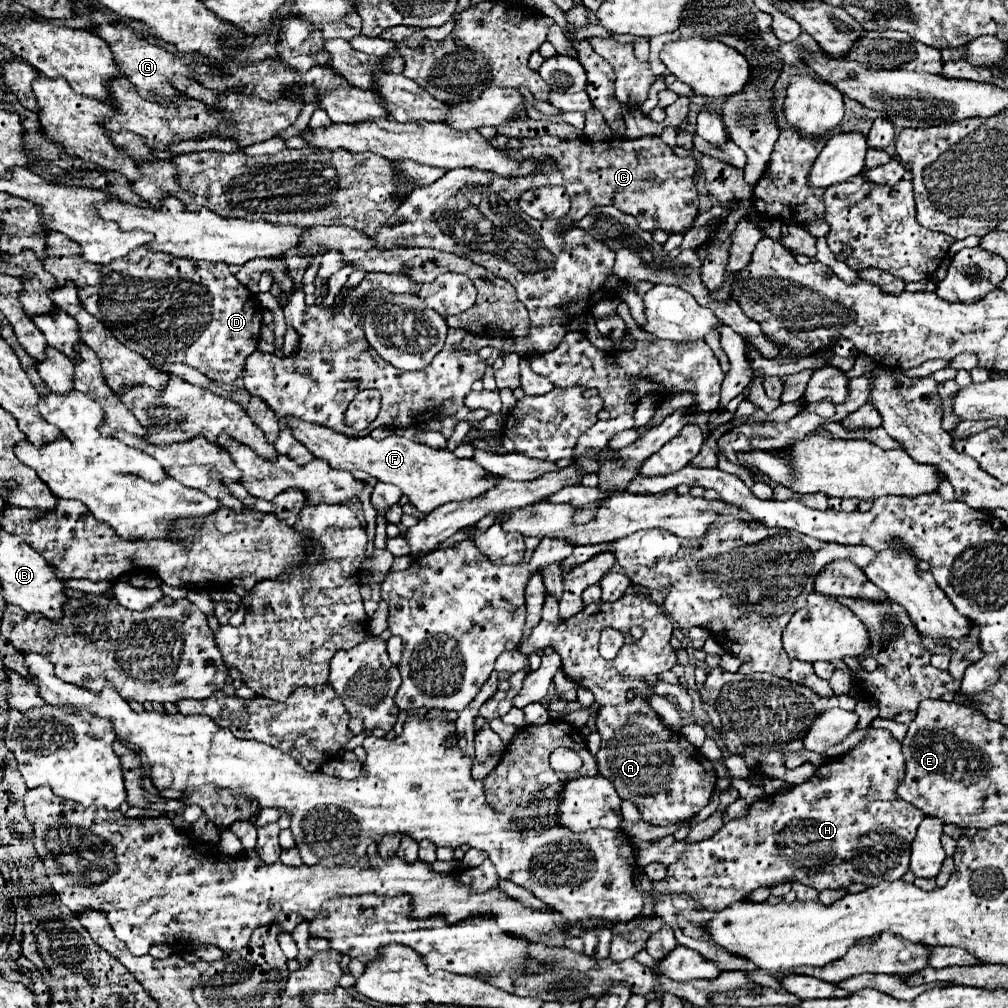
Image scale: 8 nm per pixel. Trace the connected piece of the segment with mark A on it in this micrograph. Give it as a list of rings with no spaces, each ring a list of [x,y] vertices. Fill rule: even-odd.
[[[626,594],[616,602],[588,604],[588,606],[584,606],[582,612],[578,612],[570,620],[562,620],[560,624],[550,624],[550,622],[542,620],[532,630],[528,642],[524,642],[520,646],[520,652],[524,652],[524,654],[536,652],[536,650],[542,650],[548,646],[554,648],[562,656],[562,670],[566,672],[566,676],[570,680],[574,680],[578,686],[590,688],[594,692],[596,702],[602,704],[602,708],[598,710],[598,716],[596,716],[596,726],[602,736],[602,746],[600,746],[600,752],[596,754],[600,774],[614,784],[620,798],[628,798],[638,806],[642,820],[646,820],[654,826],[670,826],[670,824],[678,824],[678,822],[694,818],[710,802],[710,796],[716,786],[716,772],[714,772],[712,762],[708,758],[704,758],[704,754],[698,754],[696,748],[684,736],[668,730],[644,698],[644,696],[654,694],[646,682],[656,682],[658,674],[670,670],[676,664],[676,652],[670,646],[672,630],[674,630],[674,626],[670,622],[670,618],[666,614],[662,614],[662,610],[658,608],[658,604],[652,600],[650,594],[636,594],[636,596]],[[608,626],[616,628],[624,634],[624,646],[620,648],[620,652],[614,660],[604,660],[598,654],[600,632]],[[632,626],[644,628],[644,636],[640,640],[634,640],[630,636]],[[628,690],[636,690],[638,698],[628,702],[626,700]]]

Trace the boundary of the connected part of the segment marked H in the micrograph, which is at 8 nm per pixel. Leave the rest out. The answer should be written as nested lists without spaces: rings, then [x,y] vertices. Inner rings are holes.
[[[868,730],[864,734],[864,738],[850,752],[846,752],[840,758],[832,758],[832,760],[824,762],[822,766],[818,766],[816,774],[808,782],[798,784],[798,786],[792,786],[792,788],[788,788],[788,790],[784,790],[780,794],[772,794],[772,796],[766,796],[766,798],[754,802],[748,808],[748,814],[746,816],[726,822],[720,828],[720,832],[716,832],[714,836],[710,836],[708,840],[702,840],[700,844],[688,846],[688,852],[684,852],[684,856],[680,856],[680,860],[676,860],[674,864],[668,866],[668,876],[662,882],[656,882],[654,884],[654,892],[656,894],[660,894],[660,892],[686,892],[702,908],[716,910],[718,912],[720,908],[726,908],[728,904],[732,904],[736,900],[748,898],[750,892],[754,892],[756,888],[770,888],[770,886],[782,884],[782,882],[800,882],[800,884],[812,886],[812,888],[816,888],[820,892],[820,890],[826,890],[826,888],[830,888],[830,890],[842,890],[842,888],[848,888],[850,884],[856,884],[856,882],[866,884],[866,886],[876,886],[882,880],[888,880],[888,882],[900,880],[908,872],[910,844],[914,840],[914,834],[916,834],[918,824],[924,820],[924,814],[918,808],[914,808],[912,804],[908,804],[908,802],[904,802],[904,800],[898,798],[896,788],[902,782],[902,778],[904,778],[904,756],[902,756],[900,742],[888,730]]]

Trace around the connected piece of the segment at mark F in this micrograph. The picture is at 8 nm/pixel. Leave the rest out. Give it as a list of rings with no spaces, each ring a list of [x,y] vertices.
[[[288,418],[288,428],[294,438],[304,444],[316,458],[324,458],[336,470],[362,470],[380,482],[396,484],[418,512],[428,514],[446,502],[460,502],[482,496],[486,490],[500,482],[498,476],[484,478],[484,470],[476,460],[456,458],[450,450],[434,450],[404,436],[390,434],[384,440],[370,440],[370,436],[346,436],[322,424],[312,424],[300,418]]]

